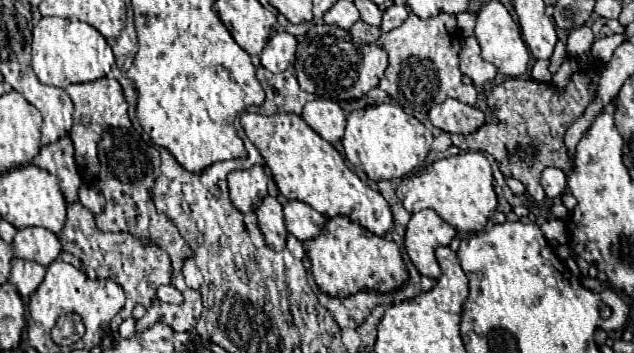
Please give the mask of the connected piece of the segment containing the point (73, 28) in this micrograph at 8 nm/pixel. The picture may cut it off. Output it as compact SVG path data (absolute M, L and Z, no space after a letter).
M42 17L32 31L32 69L44 85L68 87L70 83L90 83L106 77L114 65L114 55L106 39L88 23L62 17Z

